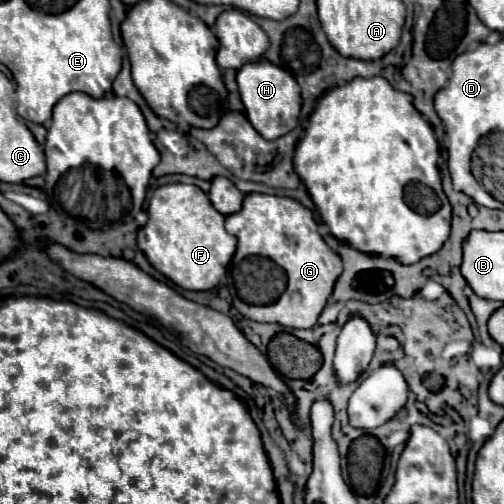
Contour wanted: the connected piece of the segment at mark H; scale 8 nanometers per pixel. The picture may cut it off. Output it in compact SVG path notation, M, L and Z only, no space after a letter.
M263 59L259 63L247 63L245 67L241 67L237 73L237 83L245 113L253 127L257 127L261 135L265 135L265 139L277 139L297 125L301 111L301 93L297 81L293 79L293 75L289 75L289 71Z

